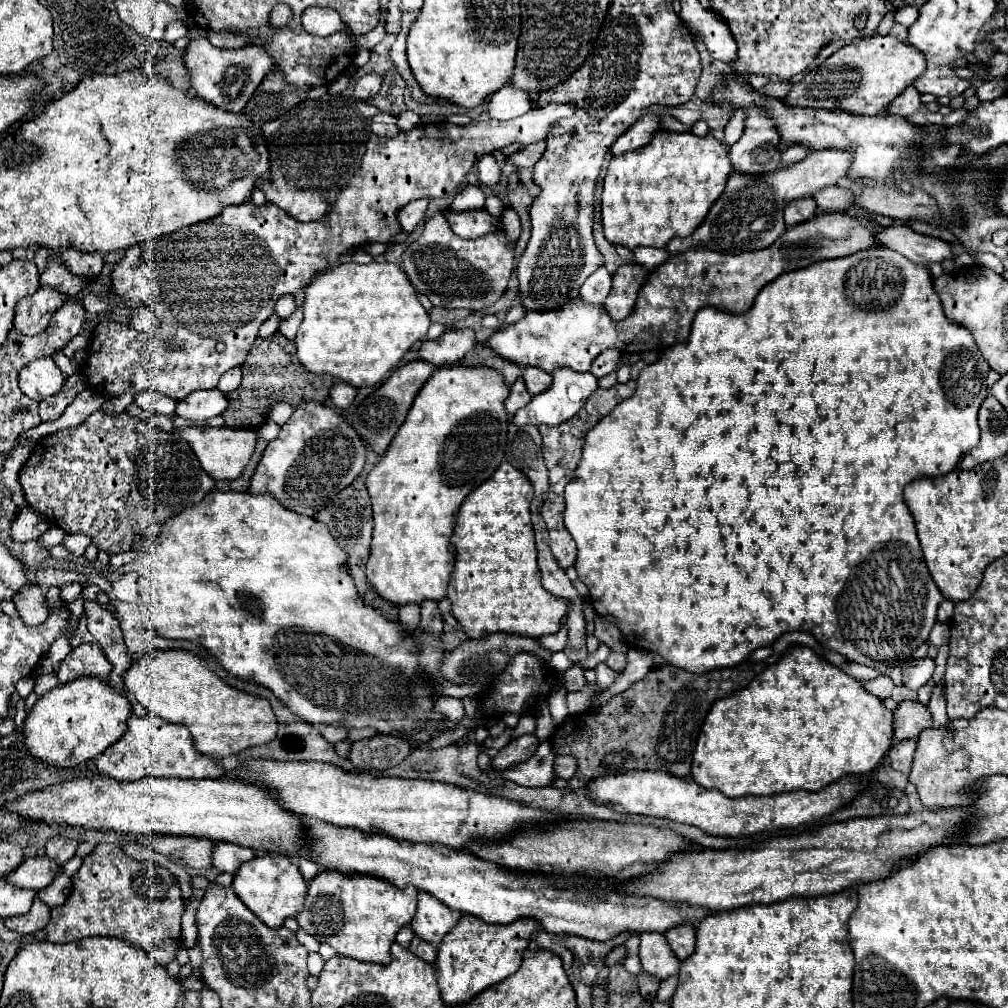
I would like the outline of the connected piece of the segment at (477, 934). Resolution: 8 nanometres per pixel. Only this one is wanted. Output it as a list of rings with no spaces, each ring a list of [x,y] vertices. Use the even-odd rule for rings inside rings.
[[[464,914],[458,924],[444,936],[438,946],[438,958],[434,962],[440,994],[446,1006],[460,1006],[470,1002],[476,994],[502,982],[514,974],[522,964],[522,954],[538,928],[536,920],[522,918],[512,924],[486,924],[480,918]]]

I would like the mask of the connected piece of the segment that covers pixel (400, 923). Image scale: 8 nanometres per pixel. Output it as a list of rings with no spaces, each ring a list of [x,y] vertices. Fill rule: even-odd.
[[[326,870],[308,884],[306,898],[310,900],[304,902],[304,910],[296,920],[300,928],[312,934],[318,942],[330,944],[340,956],[348,956],[358,962],[388,964],[392,960],[390,946],[396,934],[400,928],[408,926],[416,914],[416,896],[418,890],[414,886],[400,890],[374,876],[346,878],[338,872]]]

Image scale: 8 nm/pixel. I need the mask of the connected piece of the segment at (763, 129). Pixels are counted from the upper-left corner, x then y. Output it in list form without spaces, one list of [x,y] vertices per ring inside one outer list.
[[[750,110],[742,138],[730,146],[730,160],[736,170],[760,174],[780,162],[780,136],[768,110]]]

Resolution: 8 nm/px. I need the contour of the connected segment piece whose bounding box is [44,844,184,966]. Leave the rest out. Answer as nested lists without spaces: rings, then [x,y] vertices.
[[[98,844],[96,850],[84,858],[80,870],[72,876],[72,884],[74,890],[66,900],[66,904],[52,908],[52,918],[44,928],[48,942],[66,944],[88,936],[110,936],[126,940],[132,946],[140,946],[154,962],[162,966],[166,966],[176,958],[176,950],[180,946],[180,918],[184,912],[184,900],[180,886],[176,882],[158,880],[154,864],[126,856],[118,844]]]

